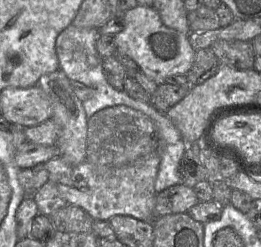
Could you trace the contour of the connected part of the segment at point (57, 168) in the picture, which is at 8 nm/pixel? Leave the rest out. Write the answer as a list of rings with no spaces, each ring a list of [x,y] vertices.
[[[156,150],[134,162],[111,172],[98,174],[90,163],[84,161],[70,165],[60,156],[50,159],[43,165],[48,171],[49,180],[58,188],[68,205],[86,211],[94,220],[109,221],[117,215],[129,215],[146,222],[153,222],[156,198],[155,180],[160,164]]]

